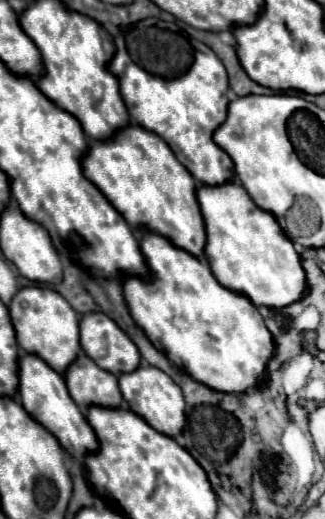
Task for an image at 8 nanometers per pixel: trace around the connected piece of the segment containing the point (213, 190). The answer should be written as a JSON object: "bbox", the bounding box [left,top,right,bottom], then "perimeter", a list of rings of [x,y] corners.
{"bbox":[197,183,307,309],"perimeter":[[[237,183],[199,187],[197,199],[207,229],[207,249],[211,271],[229,291],[243,293],[255,307],[281,309],[307,293],[305,269],[293,241],[281,231],[275,217],[259,209],[247,191]]]}

